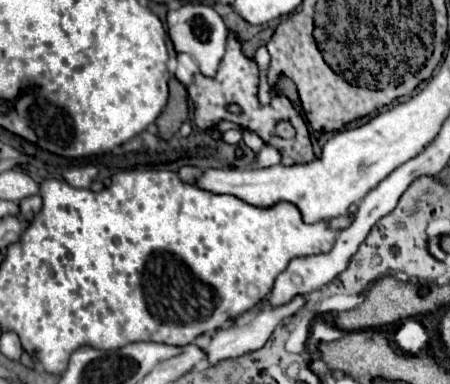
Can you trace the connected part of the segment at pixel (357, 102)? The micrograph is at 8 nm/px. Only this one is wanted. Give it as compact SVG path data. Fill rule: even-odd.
M304 10L298 14L300 14L300 18L288 18L288 20L280 22L272 40L268 42L268 50L272 56L270 66L268 66L268 84L276 86L282 74L288 76L298 86L304 114L306 114L310 126L316 128L316 132L322 132L322 134L340 132L350 122L356 122L360 118L366 118L368 114L374 114L382 106L388 106L390 102L394 102L398 96L412 92L422 82L422 74L418 74L412 78L412 82L406 80L404 84L400 84L400 92L398 92L398 88L368 90L368 88L348 84L324 62L324 58L316 46L316 40L312 36L312 30L314 30L312 18L304 18Z

